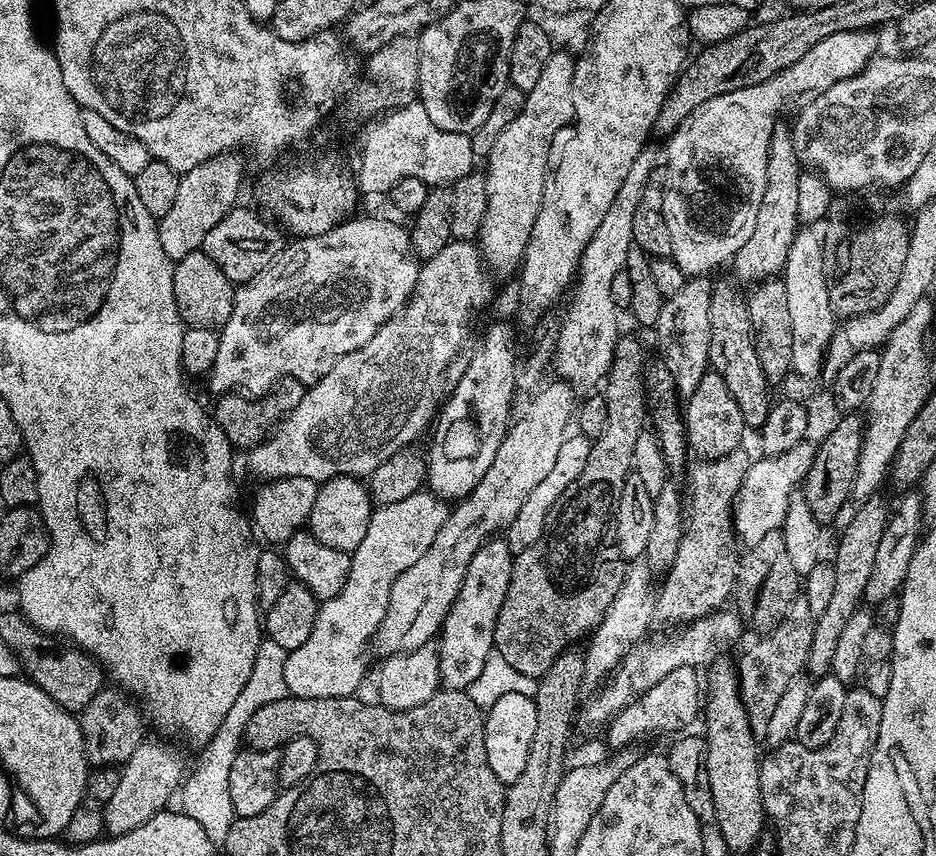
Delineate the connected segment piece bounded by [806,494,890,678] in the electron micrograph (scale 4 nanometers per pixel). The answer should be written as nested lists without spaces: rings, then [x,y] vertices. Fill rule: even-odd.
[[[877,494],[855,505],[856,513],[849,518],[848,525],[845,526],[844,533],[836,544],[836,553],[830,557],[834,570],[834,590],[825,612],[814,618],[816,622],[814,639],[810,642],[810,654],[806,665],[809,677],[819,678],[831,673],[834,650],[838,646],[842,630],[864,600],[866,582],[870,582],[870,574],[874,570],[874,557],[878,545],[882,543],[882,530],[886,530],[890,515],[890,504],[887,504],[882,497],[883,495]]]

